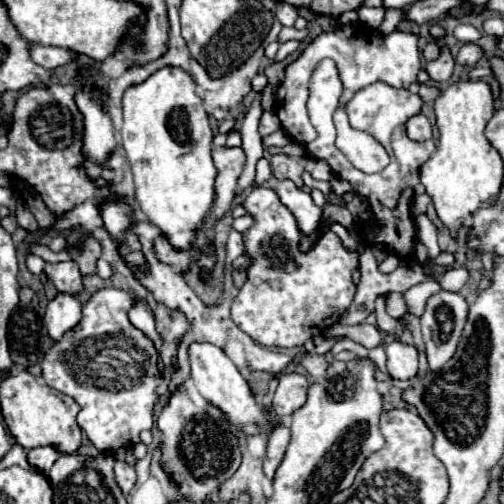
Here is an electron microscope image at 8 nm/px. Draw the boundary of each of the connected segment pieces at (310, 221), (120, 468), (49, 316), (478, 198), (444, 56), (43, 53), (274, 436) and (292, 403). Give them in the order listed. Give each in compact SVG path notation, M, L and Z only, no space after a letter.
M279 181L275 191L277 191L281 203L297 219L297 227L299 227L299 231L305 237L313 235L315 231L319 231L321 219L323 219L323 209L313 203L313 199L311 199L309 193L297 189L293 181Z
M115 461L115 481L121 487L121 491L125 495L129 495L129 491L135 485L135 469L133 469L133 465L129 465L125 461Z
M59 293L47 307L45 325L49 329L49 337L57 343L63 335L75 329L81 321L81 303L67 293Z
M459 81L435 101L439 127L437 151L421 165L421 183L431 195L439 219L457 239L463 221L481 207L491 207L503 185L503 159L485 139L485 125L493 117L491 89L483 81Z
M443 47L439 59L429 61L427 67L425 67L425 71L429 73L431 81L447 81L451 77L451 73L453 73L453 65L455 65L455 61L453 61L449 49Z
M31 43L29 45L29 55L31 59L45 67L45 69L55 69L71 59L75 59L75 53L67 51L67 49L61 49L61 47L45 47L45 45L39 45L39 43Z
M279 425L273 429L269 443L267 443L267 455L263 461L263 473L271 479L275 475L275 469L279 467L279 461L283 459L283 453L289 445L289 429L285 425Z
M299 373L281 375L273 397L273 411L277 415L291 415L293 411L297 411L307 399L307 387L309 381Z

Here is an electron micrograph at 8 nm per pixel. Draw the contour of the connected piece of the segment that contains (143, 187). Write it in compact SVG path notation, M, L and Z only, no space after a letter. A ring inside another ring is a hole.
M163 67L153 73L141 85L133 85L123 95L123 129L121 129L121 147L131 165L133 181L135 181L135 201L145 213L147 221L161 229L161 233L169 239L175 251L195 251L199 253L197 265L203 271L203 281L211 281L211 273L215 269L215 247L207 243L199 243L197 233L209 215L215 201L215 175L217 169L211 159L213 149L213 131L209 127L209 117L203 109L203 101L197 95L197 85L179 67Z

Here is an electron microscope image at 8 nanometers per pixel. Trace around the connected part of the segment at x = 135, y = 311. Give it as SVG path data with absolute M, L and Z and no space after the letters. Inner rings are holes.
M143 297L137 299L137 301L133 303L133 307L129 309L129 321L131 321L133 327L137 327L139 331L143 331L145 337L149 337L149 339L153 341L153 345L155 345L155 349L157 349L157 353L159 353L159 349L161 349L161 335L159 335L157 329L155 329L155 317L153 317L153 313L149 311L147 305L149 305L147 299L143 299Z

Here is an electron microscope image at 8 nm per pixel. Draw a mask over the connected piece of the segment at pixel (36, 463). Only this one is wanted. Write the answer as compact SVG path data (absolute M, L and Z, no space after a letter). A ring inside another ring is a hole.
M35 447L29 449L27 453L27 461L31 467L35 467L41 473L47 473L47 469L51 469L51 465L59 459L59 451L55 451L53 447Z

